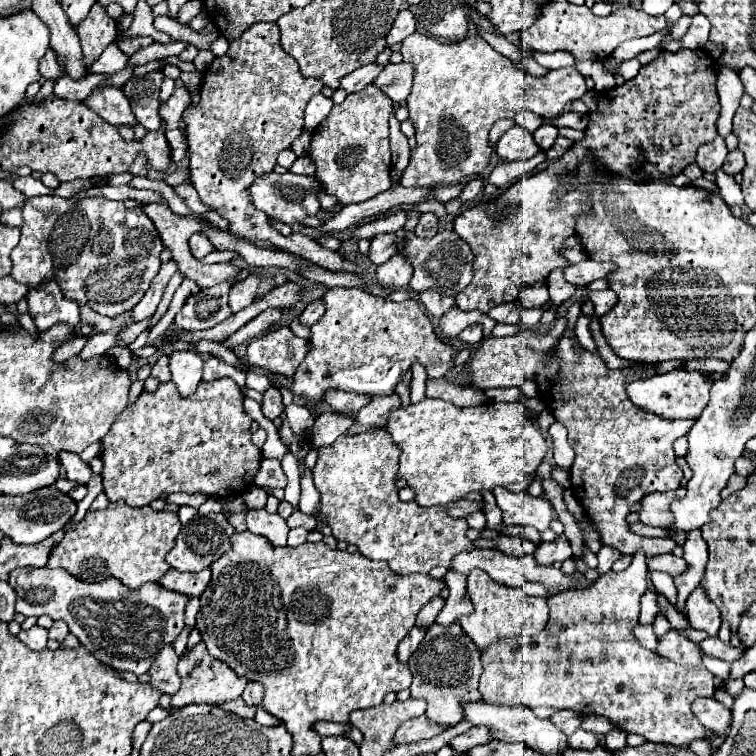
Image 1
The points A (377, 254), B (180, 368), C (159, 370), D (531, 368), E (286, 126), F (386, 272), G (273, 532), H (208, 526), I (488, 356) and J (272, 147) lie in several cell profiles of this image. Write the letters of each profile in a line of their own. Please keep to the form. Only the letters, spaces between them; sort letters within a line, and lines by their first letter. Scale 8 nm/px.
A
B
C
D I
E J
F
G
H

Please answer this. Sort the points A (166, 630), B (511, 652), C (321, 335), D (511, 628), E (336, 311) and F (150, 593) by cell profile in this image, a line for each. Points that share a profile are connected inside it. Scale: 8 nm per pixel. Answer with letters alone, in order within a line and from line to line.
A F
B
C E
D

